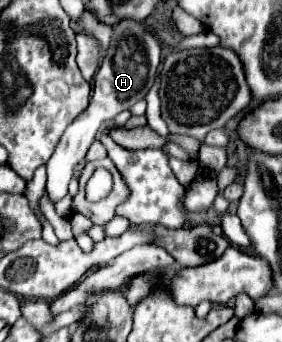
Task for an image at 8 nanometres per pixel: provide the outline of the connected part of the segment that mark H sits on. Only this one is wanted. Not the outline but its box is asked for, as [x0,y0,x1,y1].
[46,22,160,202]

